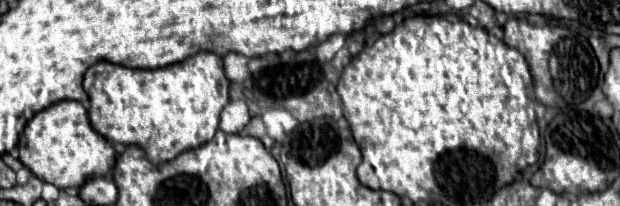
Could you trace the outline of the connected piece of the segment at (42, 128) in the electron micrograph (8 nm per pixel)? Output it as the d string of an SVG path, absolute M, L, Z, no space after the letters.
M58 101L36 113L20 135L18 151L24 167L28 167L40 181L52 183L58 189L80 187L86 179L102 177L116 165L112 145L92 129L88 111L78 101Z

